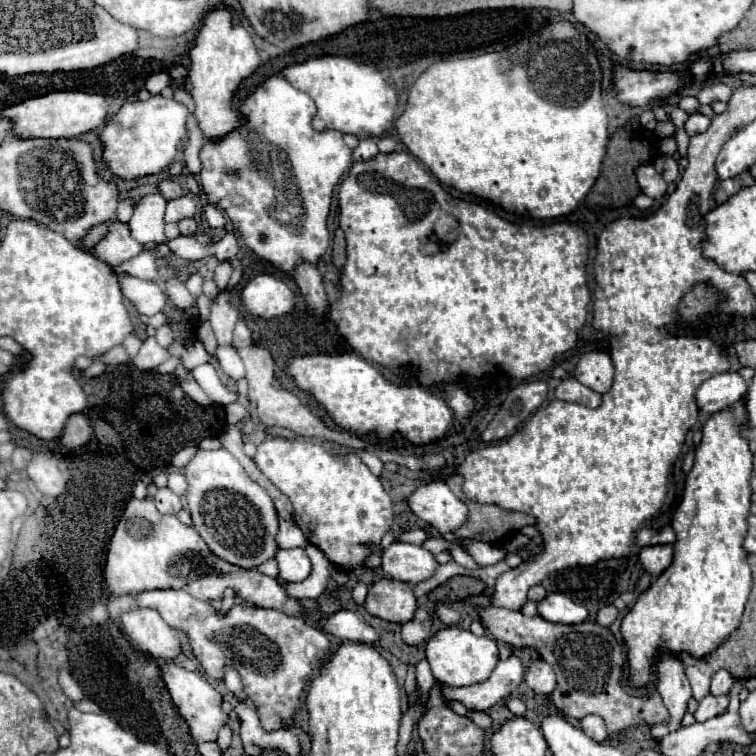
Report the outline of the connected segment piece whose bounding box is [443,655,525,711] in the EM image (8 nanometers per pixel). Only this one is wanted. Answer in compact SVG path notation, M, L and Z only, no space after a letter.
M511 655L505 661L499 661L495 671L487 681L467 685L467 687L445 687L443 685L443 695L451 699L459 699L467 709L477 709L477 711L487 711L495 703L503 701L509 697L509 693L523 681L525 667L517 655Z

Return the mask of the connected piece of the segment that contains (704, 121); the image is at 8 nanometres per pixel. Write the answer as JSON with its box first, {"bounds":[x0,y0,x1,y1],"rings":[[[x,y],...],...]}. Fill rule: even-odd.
{"bounds":[685,115,711,137],"rings":[[[689,115],[689,119],[685,121],[685,131],[689,137],[693,137],[697,133],[703,133],[709,127],[709,123],[711,119],[705,115]]]}

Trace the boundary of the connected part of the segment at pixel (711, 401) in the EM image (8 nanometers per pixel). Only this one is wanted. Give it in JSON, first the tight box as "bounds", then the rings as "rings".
{"bounds":[697,371,745,413],"rings":[[[737,371],[715,375],[697,389],[699,409],[707,413],[723,411],[745,395],[745,387],[745,379]]]}

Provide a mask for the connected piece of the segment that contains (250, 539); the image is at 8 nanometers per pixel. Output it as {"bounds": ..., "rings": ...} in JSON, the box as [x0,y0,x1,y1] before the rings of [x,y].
{"bounds":[183,449,279,569],"rings":[[[201,449],[187,463],[183,475],[189,481],[185,499],[193,517],[193,527],[219,559],[243,569],[255,569],[277,555],[279,547],[275,535],[279,531],[279,521],[273,499],[263,487],[251,481],[239,461],[227,449]]]}

